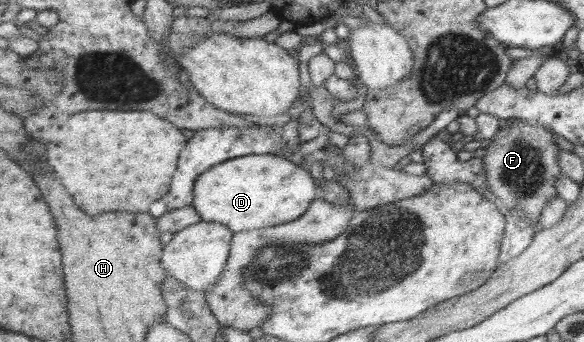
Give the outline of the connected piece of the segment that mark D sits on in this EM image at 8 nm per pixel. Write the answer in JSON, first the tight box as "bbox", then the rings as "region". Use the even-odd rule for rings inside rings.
{"bbox":[193,154,319,233],"region":[[[253,154],[223,162],[203,173],[195,188],[193,205],[205,221],[223,223],[238,233],[297,221],[310,209],[311,205],[317,202],[315,198],[317,198],[318,187],[319,184],[315,182],[310,170],[303,165],[299,166],[283,156]]]}

